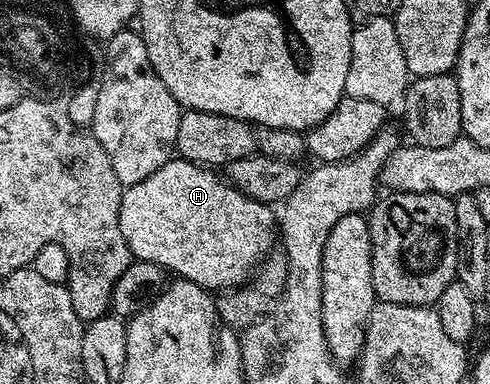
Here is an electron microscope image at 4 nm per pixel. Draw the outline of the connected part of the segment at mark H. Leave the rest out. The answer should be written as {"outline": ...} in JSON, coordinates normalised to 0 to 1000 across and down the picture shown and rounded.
{"outline":[[[369,409],[349,414],[347,422],[333,430],[327,440],[318,440],[318,451],[310,451],[310,461],[294,461],[294,471],[259,487],[249,500],[249,521],[245,523],[245,607],[253,607],[253,628],[265,643],[267,667],[276,677],[292,674],[304,685],[327,690],[331,703],[349,719],[406,737],[408,745],[418,747],[431,763],[453,763],[463,753],[484,753],[496,745],[516,719],[510,714],[516,711],[518,693],[557,648],[559,602],[563,612],[563,549],[553,531],[533,529],[498,503],[490,503],[490,492],[476,487],[467,466],[455,461],[443,443],[408,424],[386,424],[382,414]]]}

